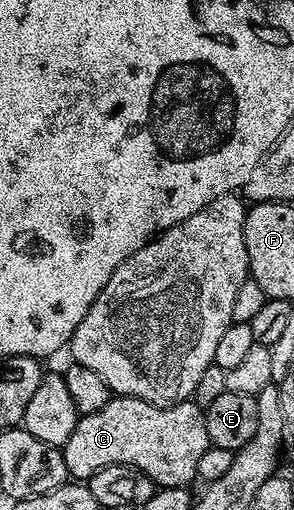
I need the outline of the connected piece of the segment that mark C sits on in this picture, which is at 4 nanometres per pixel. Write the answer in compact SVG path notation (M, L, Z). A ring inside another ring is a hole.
M112 397L101 412L84 414L73 428L69 440L61 447L67 473L72 479L86 480L106 466L129 466L142 477L150 478L156 487L186 487L196 481L197 464L211 445L205 428L205 413L194 401L179 402L175 406L154 406L140 398Z

